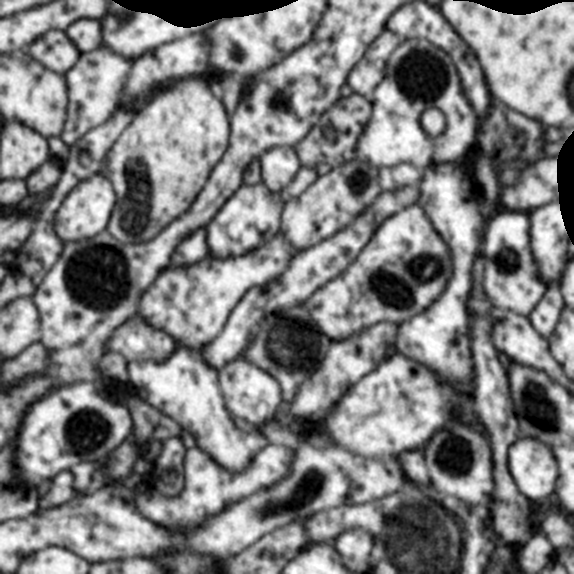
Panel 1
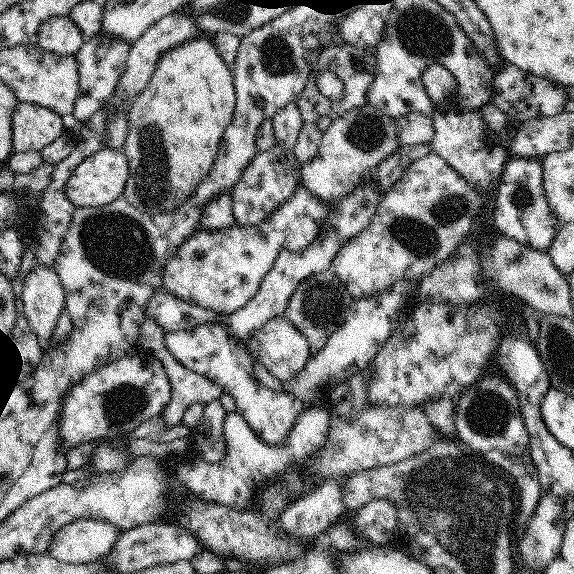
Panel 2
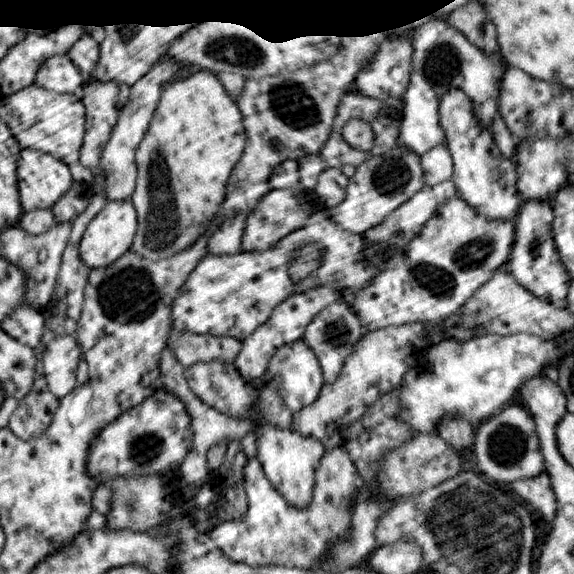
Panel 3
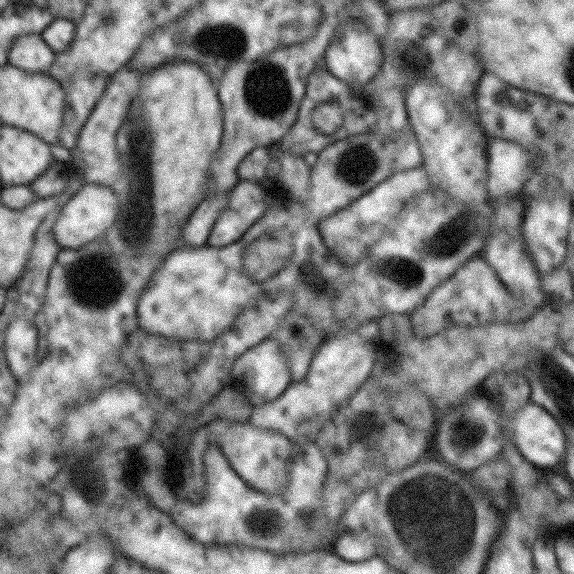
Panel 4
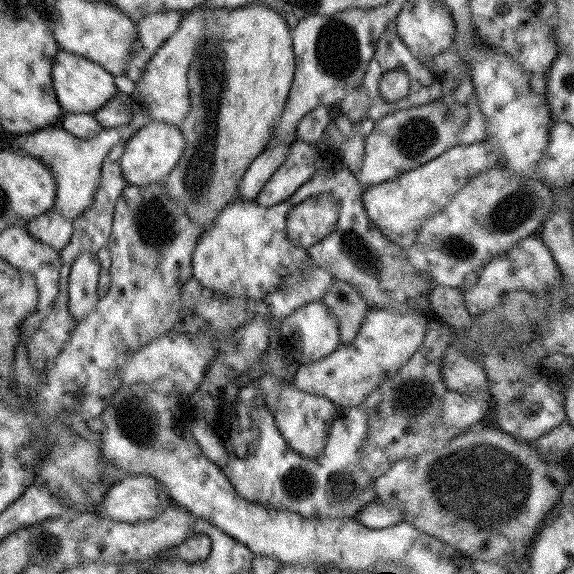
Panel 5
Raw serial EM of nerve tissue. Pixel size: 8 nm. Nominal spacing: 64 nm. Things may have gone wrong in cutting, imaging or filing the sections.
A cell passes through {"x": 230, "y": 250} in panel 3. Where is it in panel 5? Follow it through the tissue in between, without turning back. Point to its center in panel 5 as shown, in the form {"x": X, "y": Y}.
{"x": 269, "y": 165}

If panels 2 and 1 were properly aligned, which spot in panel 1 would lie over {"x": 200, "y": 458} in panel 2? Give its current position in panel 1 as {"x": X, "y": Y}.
{"x": 162, "y": 493}

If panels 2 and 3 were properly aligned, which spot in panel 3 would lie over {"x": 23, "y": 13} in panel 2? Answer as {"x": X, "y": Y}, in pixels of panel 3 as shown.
{"x": 23, "y": 53}

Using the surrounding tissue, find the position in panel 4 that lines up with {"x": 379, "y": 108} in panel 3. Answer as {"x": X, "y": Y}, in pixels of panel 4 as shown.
{"x": 345, "y": 90}

